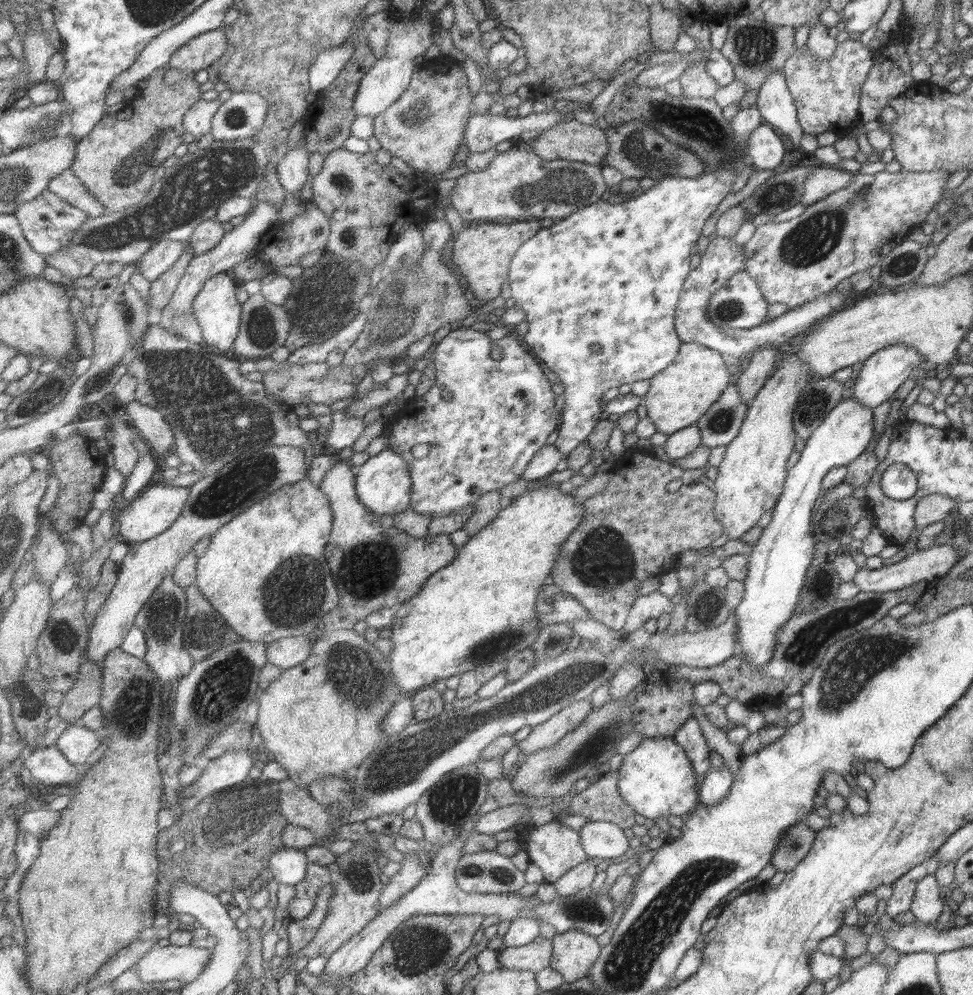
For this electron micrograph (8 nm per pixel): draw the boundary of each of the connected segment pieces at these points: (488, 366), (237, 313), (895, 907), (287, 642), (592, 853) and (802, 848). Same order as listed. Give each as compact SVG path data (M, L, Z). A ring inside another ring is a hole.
M460 327L452 330L446 337L442 338L442 341L437 344L434 351L434 362L436 366L436 383L430 387L430 389L423 394L423 396L414 397L412 400L405 402L405 406L392 414L393 424L391 424L391 432L387 428L385 437L387 437L386 448L395 449L397 453L401 453L405 457L405 461L409 463L409 469L411 469L411 476L413 478L413 496L411 500L411 508L415 512L423 513L423 515L430 516L431 518L441 515L447 516L451 513L459 511L461 507L466 507L467 504L475 504L475 501L479 497L483 497L483 494L495 490L503 490L507 484L513 484L517 482L519 478L523 478L523 473L527 470L527 465L531 463L531 459L535 458L535 455L542 450L549 440L549 436L557 430L559 426L559 418L562 418L562 412L557 409L558 398L553 392L553 384L551 380L547 378L547 373L544 370L545 366L541 360L531 353L530 348L523 342L523 338L517 336L515 333L505 335L504 337L491 340L491 336L486 331L473 330L469 327ZM498 347L502 351L502 357L495 360L491 354L493 354L493 348ZM443 392L451 392L452 398L449 401L443 400ZM417 444L430 445L429 453L422 459L413 457L413 446Z
M230 272L217 274L210 279L194 302L194 316L201 325L204 344L221 354L232 354L240 333L243 304L237 300L237 287L240 282Z
M931 855L929 859L904 872L901 878L895 879L895 882L891 884L891 896L886 903L887 916L893 919L898 914L909 911L917 881L927 874L934 873L937 868L937 857Z
M308 636L289 637L266 644L268 661L285 671L306 663L314 651Z
M587 821L579 834L589 860L612 859L628 850L628 839L622 828L611 822Z
M805 820L791 824L785 830L785 834L779 838L779 842L775 844L769 864L776 871L784 873L791 871L799 861L804 860L805 855L811 849L815 833L805 824Z

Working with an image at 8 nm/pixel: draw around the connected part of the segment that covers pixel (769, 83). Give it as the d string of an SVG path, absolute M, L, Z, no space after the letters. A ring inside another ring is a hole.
M771 71L759 87L756 104L763 123L798 146L803 134L797 122L796 108L785 84L784 72Z

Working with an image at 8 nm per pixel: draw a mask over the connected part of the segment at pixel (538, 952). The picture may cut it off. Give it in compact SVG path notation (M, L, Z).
M537 937L525 946L506 947L500 951L498 962L505 969L533 971L535 974L551 967L554 940Z

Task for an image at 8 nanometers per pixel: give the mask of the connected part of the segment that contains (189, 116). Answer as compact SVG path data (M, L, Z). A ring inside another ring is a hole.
M217 98L213 100L201 99L191 107L191 110L187 111L184 119L185 128L195 137L196 141L212 132L215 114L223 103Z

